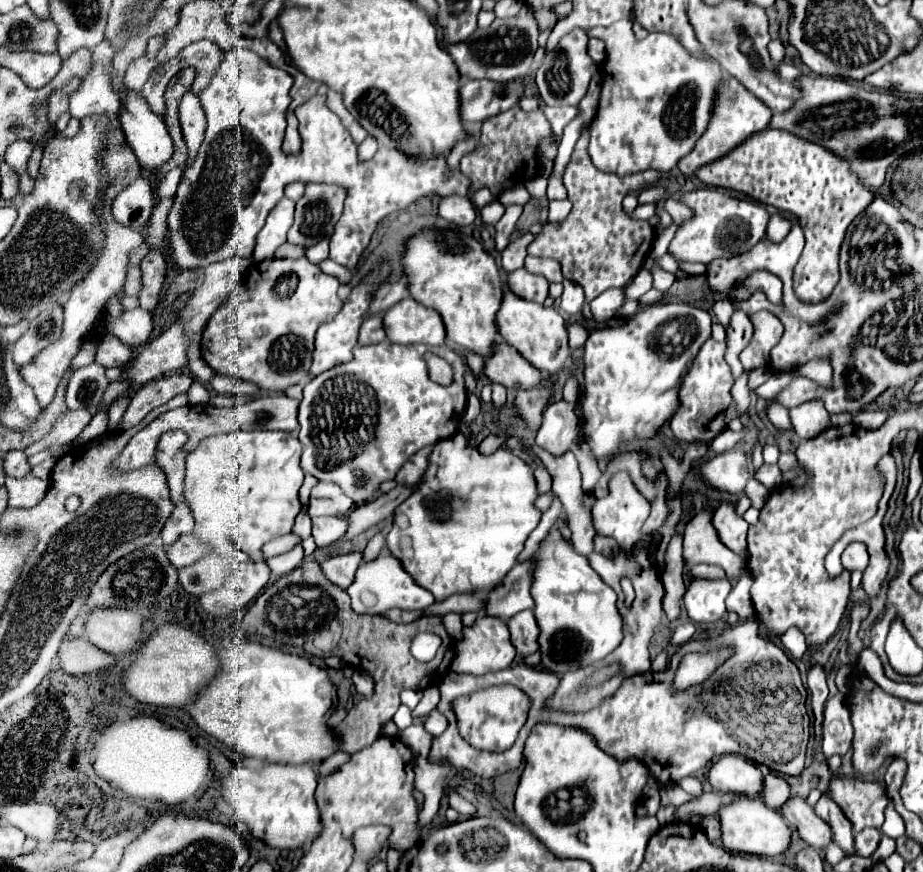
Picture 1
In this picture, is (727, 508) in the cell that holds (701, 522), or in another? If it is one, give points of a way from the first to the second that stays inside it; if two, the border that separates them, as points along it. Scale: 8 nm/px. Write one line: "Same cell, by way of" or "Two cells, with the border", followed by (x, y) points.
Two cells, with the border (713, 510), (712, 525), (720, 541), (730, 551), (738, 554)

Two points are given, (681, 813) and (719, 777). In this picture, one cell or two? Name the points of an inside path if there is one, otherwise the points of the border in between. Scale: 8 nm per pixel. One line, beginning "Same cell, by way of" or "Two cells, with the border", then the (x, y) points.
Two cells, with the border (710, 766), (711, 769), (709, 772), (709, 781), (712, 784), (713, 788), (715, 790), (718, 790), (719, 792), (733, 793), (739, 796)

